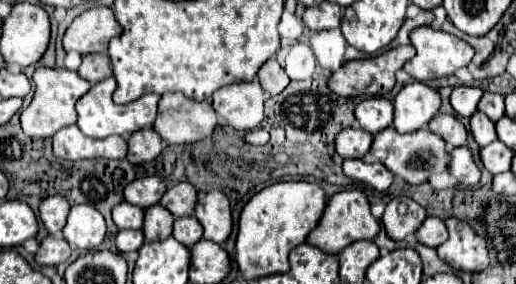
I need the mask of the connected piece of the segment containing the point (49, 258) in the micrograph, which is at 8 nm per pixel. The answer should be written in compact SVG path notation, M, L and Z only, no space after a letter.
M47 235L39 243L39 251L35 253L35 261L39 265L59 265L59 263L67 261L69 255L71 255L71 247L69 247L69 243L65 243L65 239L57 239L53 235Z

